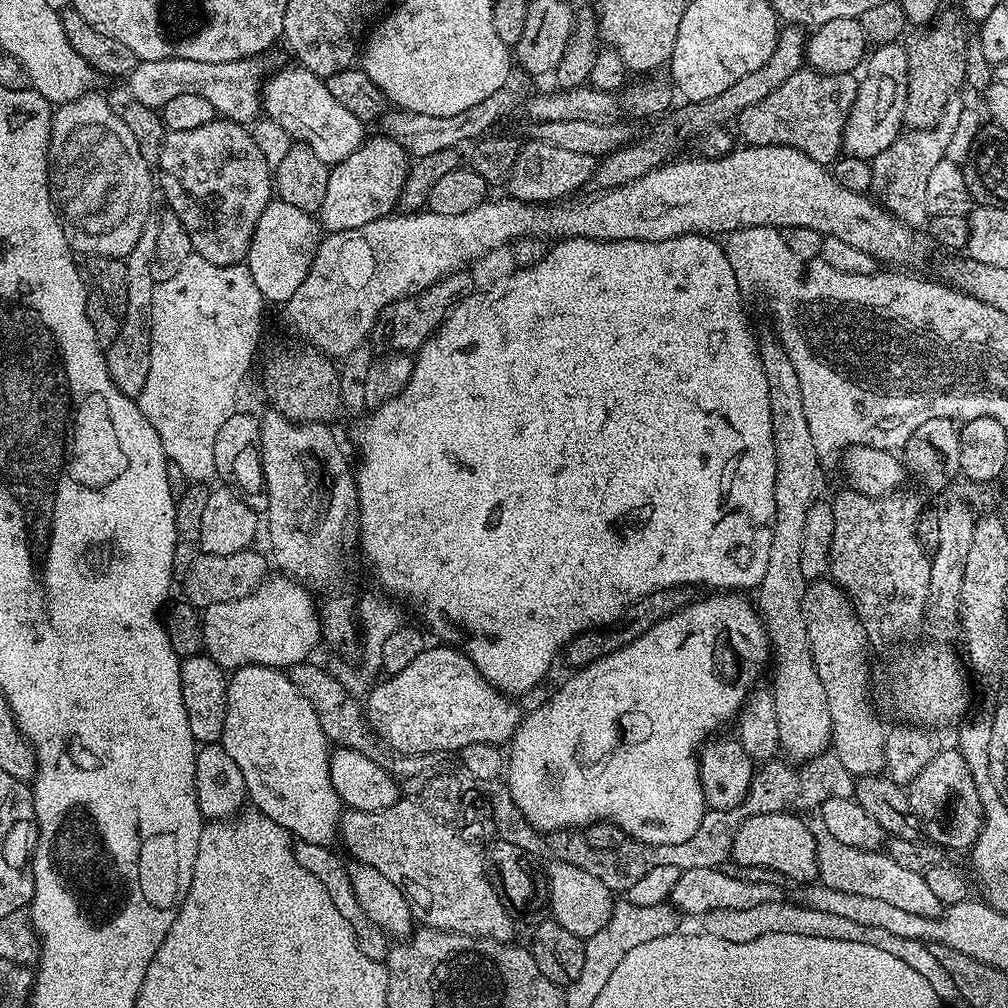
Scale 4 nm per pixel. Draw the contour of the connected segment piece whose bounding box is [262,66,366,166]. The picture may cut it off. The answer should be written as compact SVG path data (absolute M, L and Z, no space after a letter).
M293 66L293 68L284 68L281 72L274 73L272 81L270 80L271 76L262 88L263 115L265 117L268 115L282 131L296 136L292 138L299 138L309 148L312 148L314 154L318 154L318 158L322 158L324 164L331 166L342 162L342 158L350 158L350 154L354 154L354 150L358 150L364 143L366 139L365 121L354 118L354 114L350 114L350 110L346 110L346 106L342 106L342 102L338 102L334 94L330 94L327 83L321 77L305 68Z

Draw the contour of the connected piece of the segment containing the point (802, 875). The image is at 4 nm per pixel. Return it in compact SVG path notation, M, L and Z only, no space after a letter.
M790 812L754 814L734 834L730 860L738 866L766 867L781 871L788 882L803 886L818 877L818 850L809 821Z

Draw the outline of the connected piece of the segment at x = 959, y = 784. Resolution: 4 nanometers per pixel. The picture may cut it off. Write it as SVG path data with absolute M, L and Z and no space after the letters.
M944 746L934 759L914 778L912 784L907 785L908 801L914 810L914 814L920 819L923 835L933 844L938 844L945 850L951 848L971 849L978 834L980 833L980 821L984 815L978 802L978 790L974 786L974 778L970 778L970 766L966 766L966 758L955 746Z

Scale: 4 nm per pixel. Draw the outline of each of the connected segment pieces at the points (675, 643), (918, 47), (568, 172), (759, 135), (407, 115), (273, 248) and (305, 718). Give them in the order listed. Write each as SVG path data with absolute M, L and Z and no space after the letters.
M720 590L715 594L704 594L704 597L702 597L701 600L693 599L691 602L685 604L683 608L680 608L676 612L671 612L666 618L662 618L654 626L650 626L650 630L646 630L646 634L634 638L634 642L630 642L626 646L614 650L609 656L604 656L601 660L590 662L585 668L575 669L575 671L571 673L573 676L570 677L569 680L545 702L545 704L538 705L529 716L527 713L527 715L521 719L520 729L518 729L515 736L512 737L510 747L507 749L509 752L506 752L506 780L508 776L506 791L511 794L513 802L518 806L518 810L526 818L526 822L530 822L532 827L538 829L542 834L559 832L561 830L583 830L587 828L589 824L607 822L609 824L618 825L624 831L625 837L640 840L644 844L677 844L678 842L686 842L686 838L694 838L694 834L698 830L698 826L702 822L702 818L706 811L704 791L702 790L702 782L700 781L700 758L698 753L709 738L715 737L717 733L719 733L716 731L718 731L723 724L728 724L731 720L733 723L733 721L739 717L741 707L753 691L754 685L757 683L755 680L759 678L760 671L764 668L764 663L766 663L767 660L769 663L770 660L770 645L768 643L768 634L764 631L764 622L760 619L757 605L753 603L753 601L751 604L744 596L747 595L741 594L736 590Z
M941 11L931 24L907 33L908 85L904 123L913 129L930 128L941 120L946 110L946 102L950 102L959 93L956 91L960 87L965 87L964 75L968 61L966 50L970 33L964 29L965 21L961 13L956 12Z
M528 142L523 145L514 162L514 170L506 181L507 195L525 204L548 204L560 202L571 192L576 192L584 183L593 179L597 161L586 154L574 154L574 150L562 150L558 146Z
M804 66L773 93L747 106L736 117L734 124L740 127L740 136L744 139L741 141L754 148L790 146L802 150L802 154L814 158L814 162L831 165L844 147L844 127L854 106L857 83L852 72L824 74Z
M505 86L494 90L494 94L490 94L490 98L485 98L482 102L478 102L478 106L469 106L468 109L462 110L462 114L450 114L446 118L438 118L434 114L388 110L378 121L379 131L383 135L389 136L394 142L398 142L412 158L437 153L438 150L459 149L467 140L475 142L485 134L491 133L495 129L492 127L503 116L510 115L515 108L517 111L518 100L516 104L516 96L510 89L511 87Z
M279 198L273 199L266 210L262 210L246 263L265 301L283 301L286 290L302 286L321 239L322 232L313 213L298 210L298 206L290 206L290 202L282 202Z
M246 664L231 673L222 745L242 772L247 799L255 811L278 822L297 841L331 845L337 839L342 805L330 782L330 744L324 739L324 725L314 714L314 706L298 694L287 671L267 664Z

